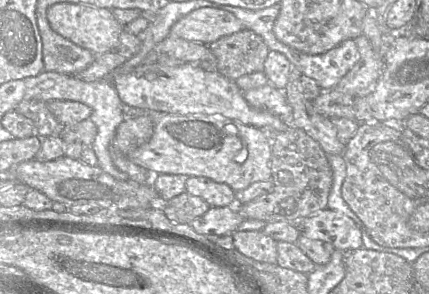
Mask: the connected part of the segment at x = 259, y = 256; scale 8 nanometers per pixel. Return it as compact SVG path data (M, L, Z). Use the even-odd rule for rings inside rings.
M235 231L233 242L235 249L247 257L265 263L277 263L277 241L263 231Z

